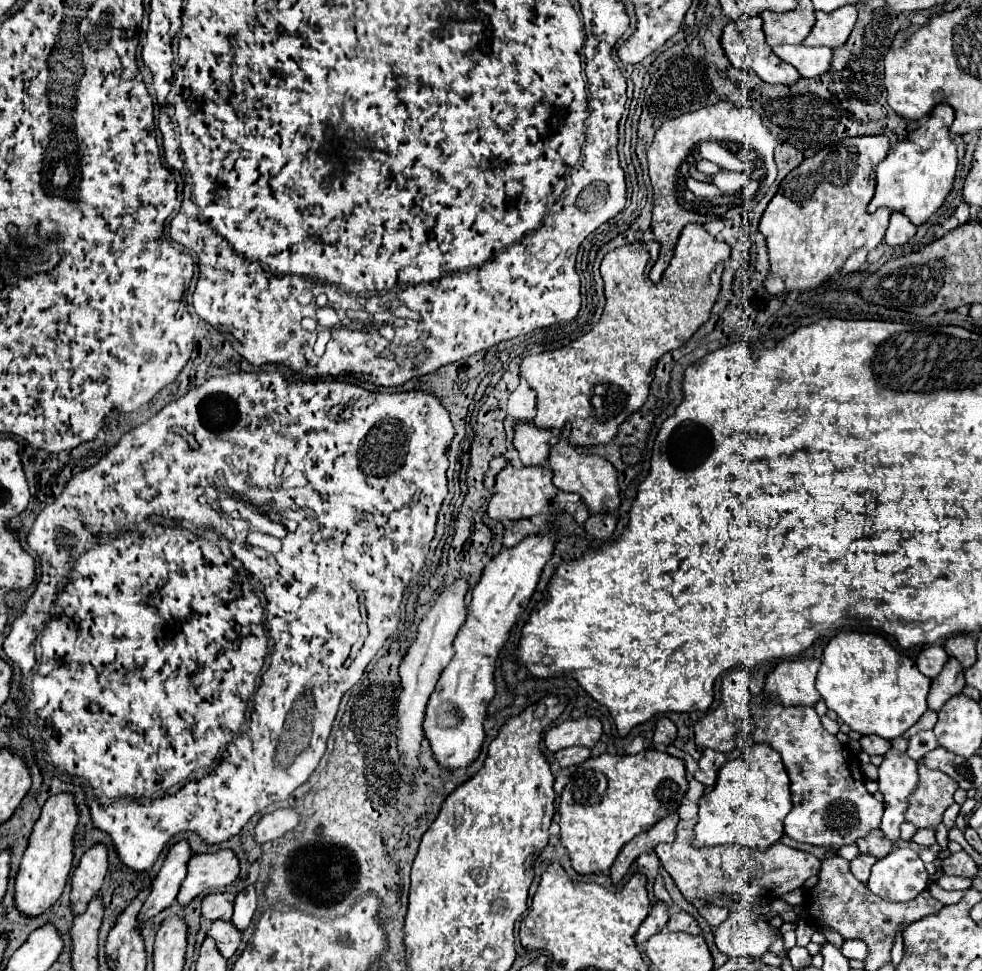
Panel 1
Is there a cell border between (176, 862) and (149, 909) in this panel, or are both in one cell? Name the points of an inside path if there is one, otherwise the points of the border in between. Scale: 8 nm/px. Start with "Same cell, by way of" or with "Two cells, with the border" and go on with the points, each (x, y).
Same cell, by way of (159, 886)

